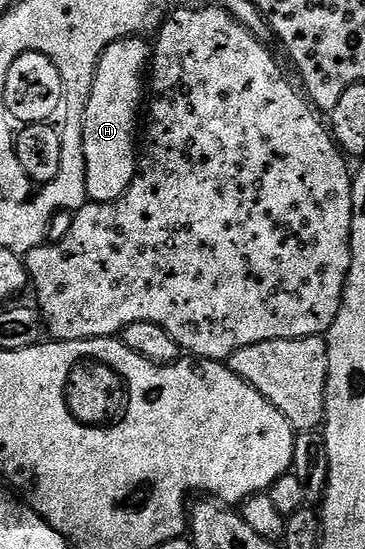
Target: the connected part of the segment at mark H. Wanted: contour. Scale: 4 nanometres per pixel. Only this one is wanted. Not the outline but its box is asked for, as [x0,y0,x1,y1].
[83,36,153,204]

